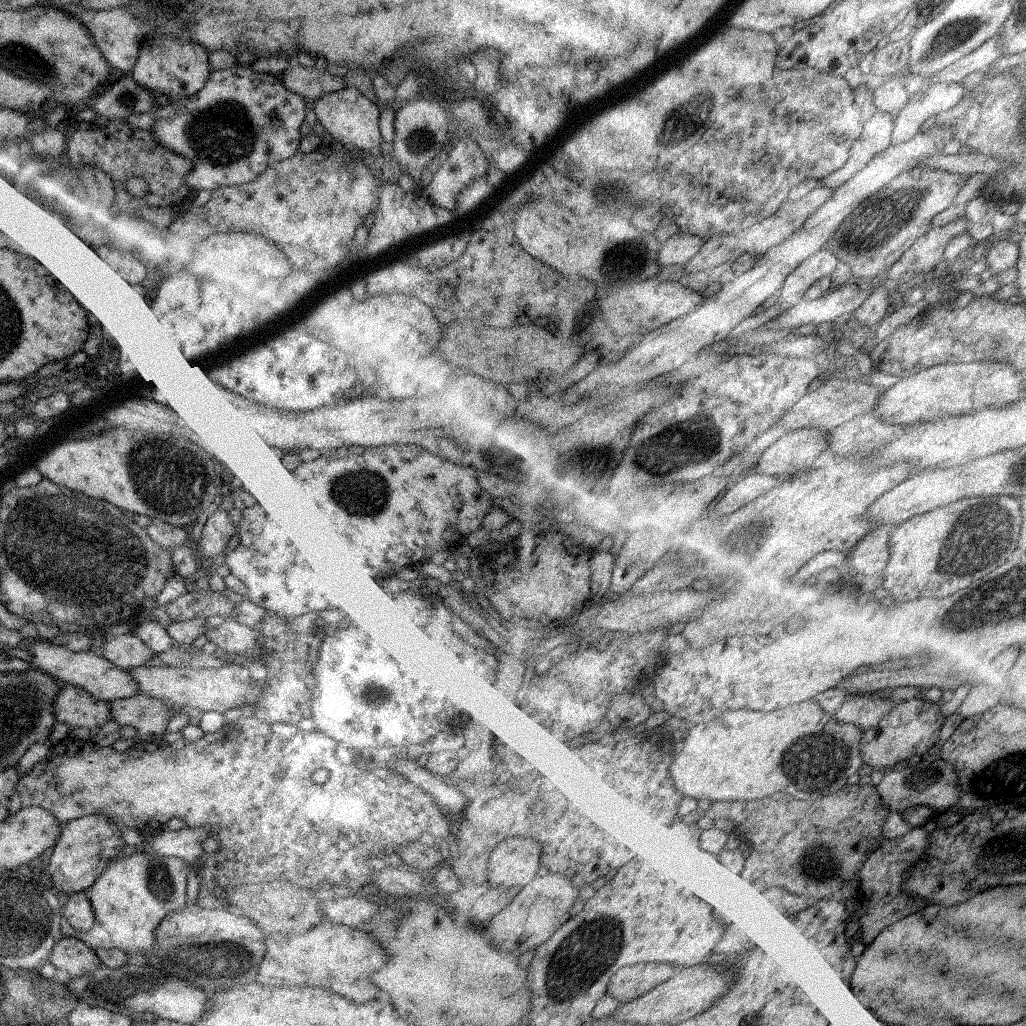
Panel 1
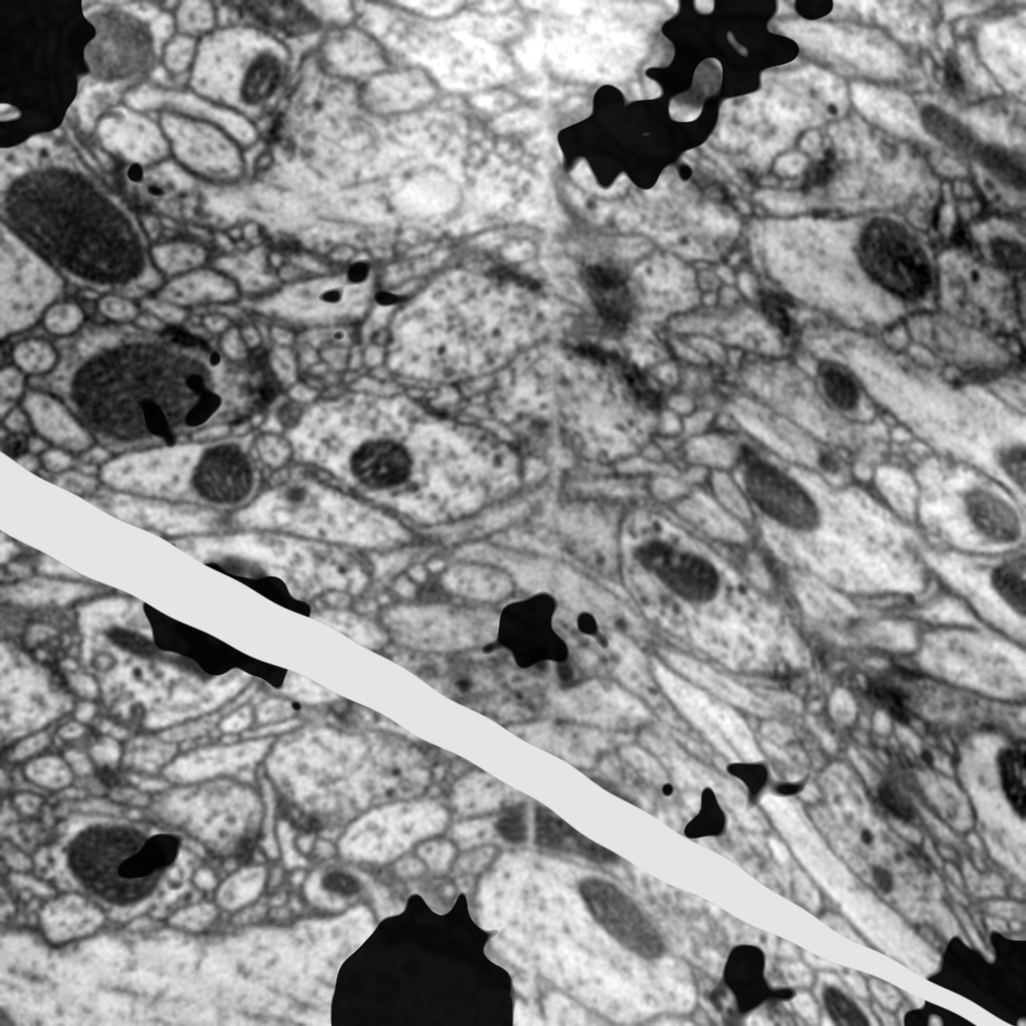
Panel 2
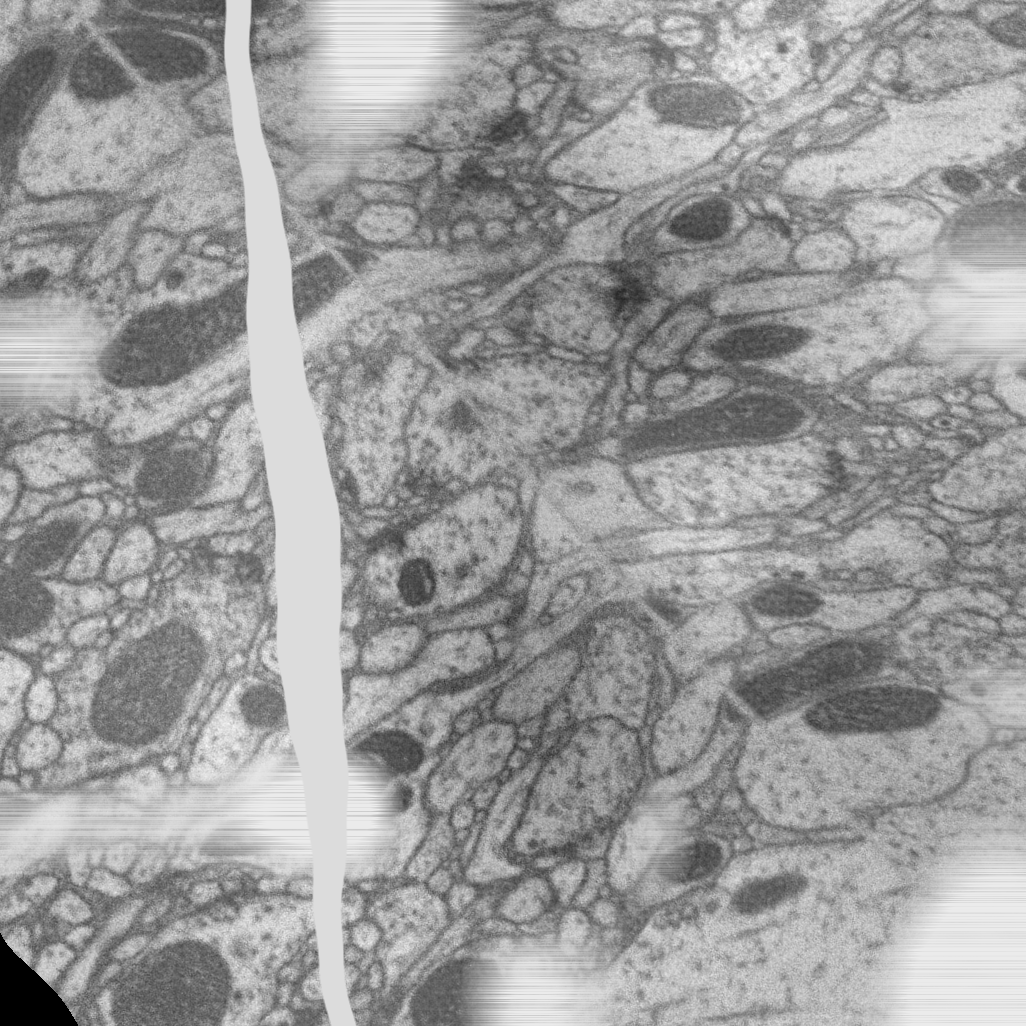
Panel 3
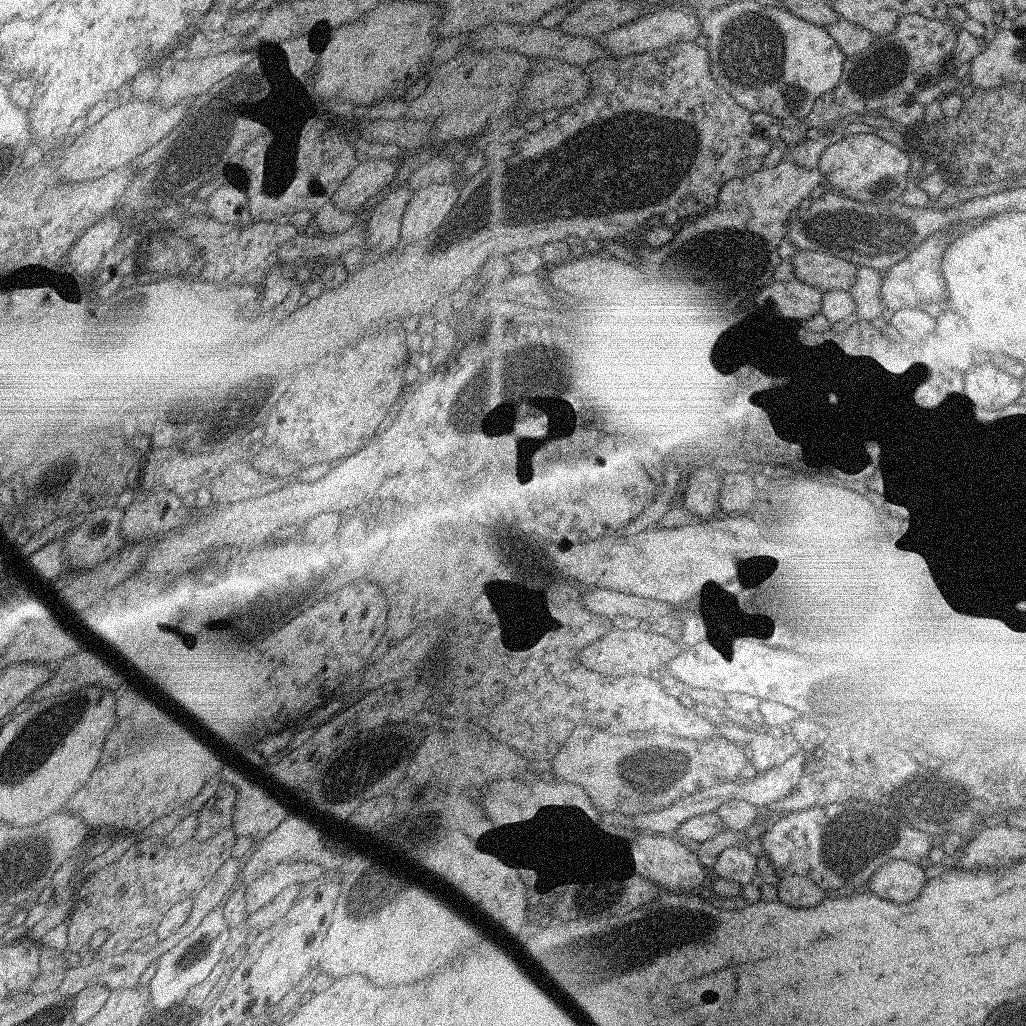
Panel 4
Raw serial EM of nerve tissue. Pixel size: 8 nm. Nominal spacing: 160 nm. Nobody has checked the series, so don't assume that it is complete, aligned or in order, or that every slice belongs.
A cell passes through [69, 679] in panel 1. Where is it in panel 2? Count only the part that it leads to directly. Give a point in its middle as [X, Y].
[207, 285]

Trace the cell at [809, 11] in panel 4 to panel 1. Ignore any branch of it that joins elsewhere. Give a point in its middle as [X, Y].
[71, 956]

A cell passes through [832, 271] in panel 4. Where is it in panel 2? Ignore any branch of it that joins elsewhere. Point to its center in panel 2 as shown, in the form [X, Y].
[171, 257]

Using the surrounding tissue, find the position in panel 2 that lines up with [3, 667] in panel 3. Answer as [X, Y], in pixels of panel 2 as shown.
[59, 277]

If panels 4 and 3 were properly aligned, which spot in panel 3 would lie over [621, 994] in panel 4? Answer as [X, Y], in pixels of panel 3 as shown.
[747, 942]

